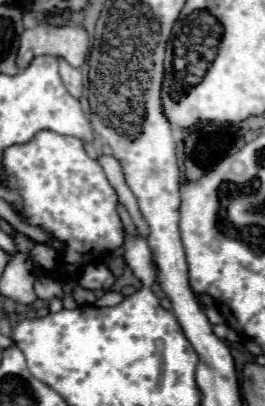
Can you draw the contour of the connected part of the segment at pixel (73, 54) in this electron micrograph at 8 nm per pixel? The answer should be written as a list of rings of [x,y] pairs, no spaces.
[[[39,23],[25,29],[17,53],[17,67],[25,69],[39,55],[59,55],[73,67],[85,63],[89,49],[87,31],[83,25],[45,25]]]

